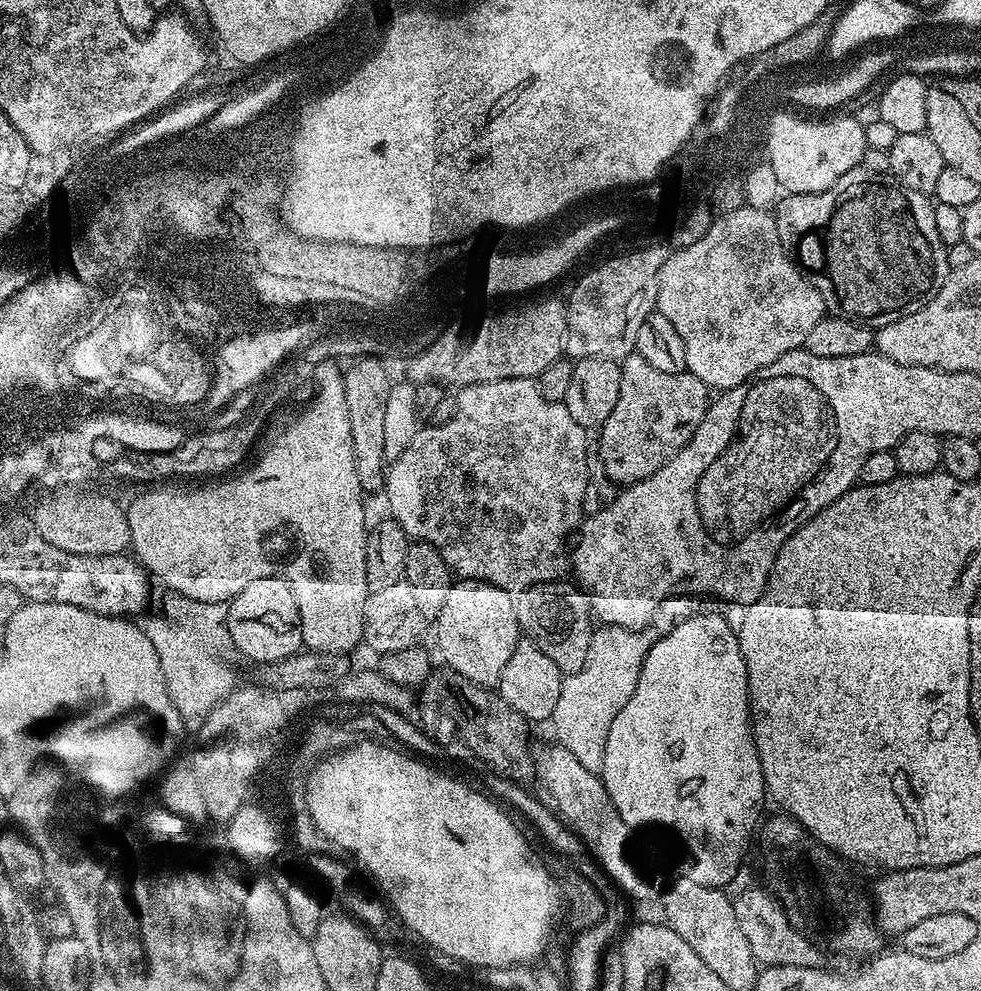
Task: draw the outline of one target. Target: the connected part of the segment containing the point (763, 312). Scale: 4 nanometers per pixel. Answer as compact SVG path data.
M742 207L733 212L725 212L710 226L710 230L698 242L685 244L675 249L677 252L665 255L664 265L660 271L660 285L658 286L658 298L656 299L656 308L670 322L674 322L674 330L682 334L682 342L686 342L686 369L693 372L709 390L727 390L746 382L755 372L770 366L782 354L795 352L803 349L806 337L810 335L810 330L826 314L824 299L822 294L808 281L808 277L798 267L795 259L790 255L783 242L778 238L778 226L776 218L772 212L763 212L757 208Z

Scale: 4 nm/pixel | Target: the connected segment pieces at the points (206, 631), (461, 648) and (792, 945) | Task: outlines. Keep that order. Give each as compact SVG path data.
M177 595L171 599L168 608L180 617L172 616L169 620L164 616L154 617L147 634L154 642L154 654L160 659L170 702L178 710L185 733L196 734L210 710L238 684L236 668L232 665L234 649L228 633L228 605L194 602Z
M461 579L453 583L434 628L436 648L444 659L441 661L462 674L462 678L481 686L499 685L502 669L522 638L513 593L478 580Z
M759 887L742 889L740 893L735 893L732 902L734 918L738 918L738 926L742 926L742 934L746 942L750 942L750 950L754 954L757 965L817 967L821 963L819 950L791 924L793 921L789 913L785 911L775 895L767 887Z

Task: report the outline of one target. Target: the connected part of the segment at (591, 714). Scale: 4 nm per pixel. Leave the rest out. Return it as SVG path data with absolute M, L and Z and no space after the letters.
M613 624L597 627L592 633L582 669L564 677L550 727L554 730L555 741L568 749L586 770L599 773L610 725L637 689L645 654L660 635L655 628L651 624L638 632Z

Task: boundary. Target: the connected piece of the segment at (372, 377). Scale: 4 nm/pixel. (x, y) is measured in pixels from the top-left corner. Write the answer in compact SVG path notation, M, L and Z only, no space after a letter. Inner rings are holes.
M375 355L356 358L346 368L344 389L346 390L346 410L350 410L350 436L354 446L354 471L358 473L358 482L365 493L379 493L386 479L386 461L384 451L384 416L386 414L386 398L394 383L393 377L388 377L388 368L383 359Z

